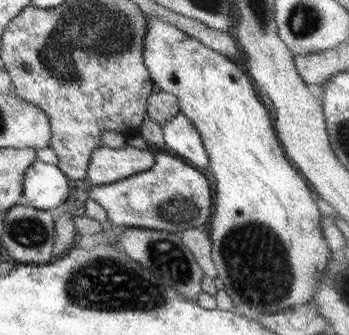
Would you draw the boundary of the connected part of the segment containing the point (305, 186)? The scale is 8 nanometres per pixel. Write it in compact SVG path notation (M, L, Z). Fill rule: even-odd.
M146 16L147 32L144 39L144 56L143 60L147 70L149 71L151 80L154 82L156 90L168 92L177 96L179 99L180 112L183 113L201 135L205 150L209 156L209 171L215 176L215 184L217 184L217 202L215 204L215 214L210 217L209 224L206 227L210 233L212 240L212 258L215 263L218 278L223 282L223 286L227 294L233 299L235 304L234 312L237 315L243 315L250 319L257 319L259 314L277 314L299 304L309 303L311 298L315 296L315 290L319 286L319 276L321 272L325 272L327 264L329 264L329 256L333 255L332 250L327 244L327 239L323 236L321 223L319 223L321 212L317 207L316 195L313 193L311 186L305 178L298 172L296 167L287 158L282 144L279 142L276 130L274 129L274 120L271 118L269 111L263 105L263 102L257 98L257 93L253 89L251 80L243 73L243 70L237 66L234 61L219 54L198 42L195 38L181 32L177 26L163 22L159 18Z

